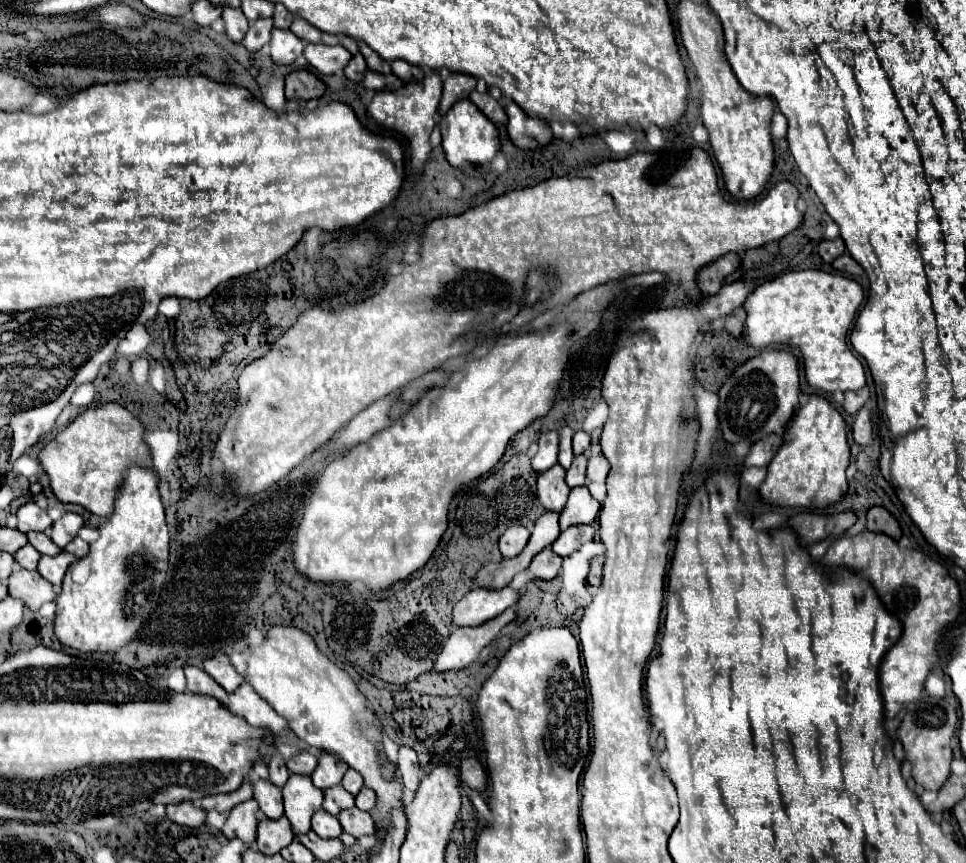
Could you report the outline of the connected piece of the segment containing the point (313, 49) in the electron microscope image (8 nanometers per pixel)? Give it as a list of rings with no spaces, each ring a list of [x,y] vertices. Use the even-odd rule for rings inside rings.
[[[307,44],[305,46],[307,62],[323,74],[333,74],[339,68],[345,68],[345,62],[351,60],[351,54],[343,46],[327,44]]]

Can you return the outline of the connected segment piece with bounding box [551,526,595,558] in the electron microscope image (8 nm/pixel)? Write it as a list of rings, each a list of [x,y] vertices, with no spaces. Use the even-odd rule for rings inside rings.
[[[571,526],[567,528],[565,532],[559,534],[559,538],[553,542],[553,550],[559,554],[559,556],[569,556],[573,552],[577,552],[585,542],[591,542],[595,536],[595,530],[593,526]]]

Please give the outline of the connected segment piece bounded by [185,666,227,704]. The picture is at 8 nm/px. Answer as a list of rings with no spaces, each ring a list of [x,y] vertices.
[[[185,666],[185,676],[187,676],[187,690],[189,692],[207,694],[207,696],[217,698],[221,704],[227,704],[225,690],[221,690],[221,686],[217,686],[217,682],[213,682],[213,678],[209,678],[209,674],[205,674],[201,668]]]

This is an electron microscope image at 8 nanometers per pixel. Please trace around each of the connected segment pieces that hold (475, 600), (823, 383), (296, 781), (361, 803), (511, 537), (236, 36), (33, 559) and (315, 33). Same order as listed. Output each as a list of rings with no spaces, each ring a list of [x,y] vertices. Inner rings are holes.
[[[507,586],[505,590],[483,590],[473,588],[465,598],[461,598],[453,608],[453,626],[481,626],[495,616],[499,616],[503,610],[511,608],[517,602],[517,592]]]
[[[799,270],[799,272],[787,272],[781,274],[769,282],[759,284],[753,294],[749,294],[745,302],[747,310],[747,322],[745,332],[741,336],[743,342],[755,348],[763,348],[769,344],[787,344],[797,346],[803,354],[805,362],[805,374],[807,382],[823,392],[837,392],[837,390],[861,390],[867,384],[865,368],[859,362],[859,358],[851,352],[847,346],[847,332],[855,320],[855,314],[863,302],[863,288],[853,278],[841,276],[841,274],[829,274],[823,270]]]
[[[291,774],[283,786],[283,800],[293,834],[301,836],[311,828],[311,818],[323,804],[323,790],[317,790],[309,776]]]
[[[363,788],[357,796],[355,796],[355,800],[357,800],[357,808],[359,810],[373,810],[375,808],[375,804],[377,804],[377,796],[373,794],[373,790],[371,788]]]
[[[511,524],[499,538],[499,550],[503,558],[513,558],[521,554],[521,550],[529,542],[529,534],[529,528],[525,528],[523,524]]]
[[[223,8],[223,22],[225,22],[225,34],[231,42],[241,42],[247,34],[249,22],[245,14],[239,8]]]
[[[23,546],[21,550],[15,552],[15,560],[19,562],[21,568],[27,568],[27,570],[37,570],[37,562],[39,562],[39,554],[37,550],[33,550],[33,546]]]
[[[295,18],[289,30],[305,42],[321,42],[321,30],[317,30],[315,26],[311,26],[309,22],[305,22],[301,18]]]

